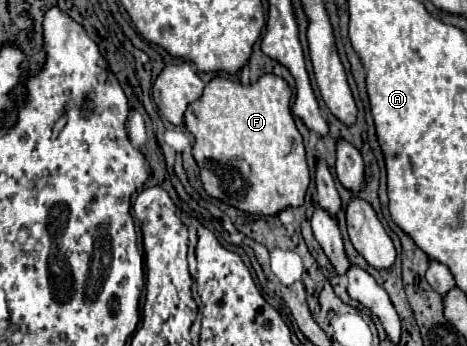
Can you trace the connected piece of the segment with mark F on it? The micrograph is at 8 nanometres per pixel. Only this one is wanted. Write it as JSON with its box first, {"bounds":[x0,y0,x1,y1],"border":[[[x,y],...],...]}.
{"bounds":[184,74,310,216],"border":[[[264,74],[248,86],[224,76],[214,76],[206,84],[204,94],[186,108],[184,124],[196,138],[192,154],[200,166],[204,190],[210,196],[238,210],[262,216],[274,216],[288,206],[300,206],[304,202],[306,188],[310,184],[310,170],[306,164],[302,136],[290,112],[290,98],[290,86],[276,74]]]}

